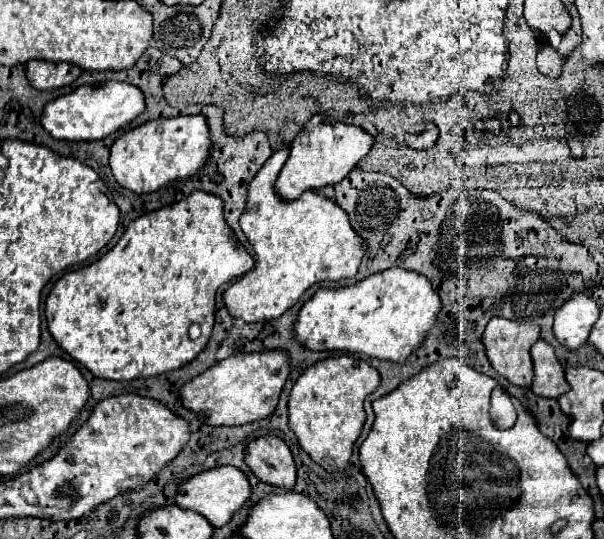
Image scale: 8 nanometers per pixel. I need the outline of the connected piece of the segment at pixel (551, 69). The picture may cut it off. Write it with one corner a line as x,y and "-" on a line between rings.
549,45
541,47
539,53
537,53
537,67
543,75
551,77
551,79
557,79
561,75
561,67
563,67
563,57

